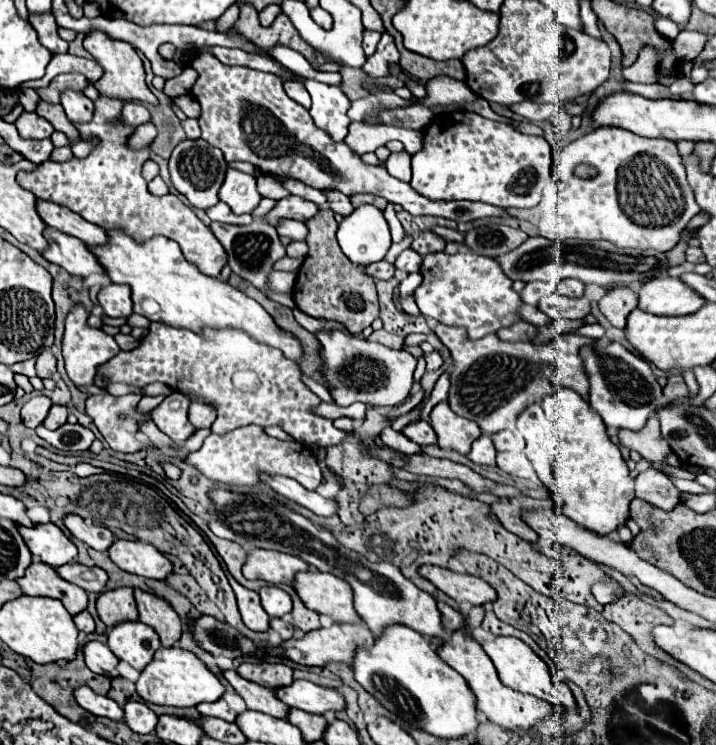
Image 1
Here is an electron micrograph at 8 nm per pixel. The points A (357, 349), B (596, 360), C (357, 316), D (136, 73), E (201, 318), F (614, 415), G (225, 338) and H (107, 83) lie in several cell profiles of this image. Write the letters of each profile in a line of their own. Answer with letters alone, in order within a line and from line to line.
A
B F
C
D H
E
G

